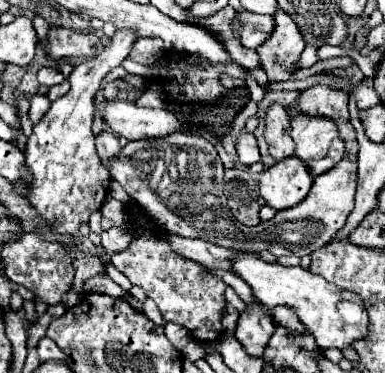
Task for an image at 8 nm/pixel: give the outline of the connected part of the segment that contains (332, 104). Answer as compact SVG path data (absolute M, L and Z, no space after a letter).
M317 85L301 91L299 111L317 117L331 117L331 121L337 123L339 135L345 141L347 155L357 155L357 139L355 139L355 129L349 121L347 101L349 101L347 93Z

